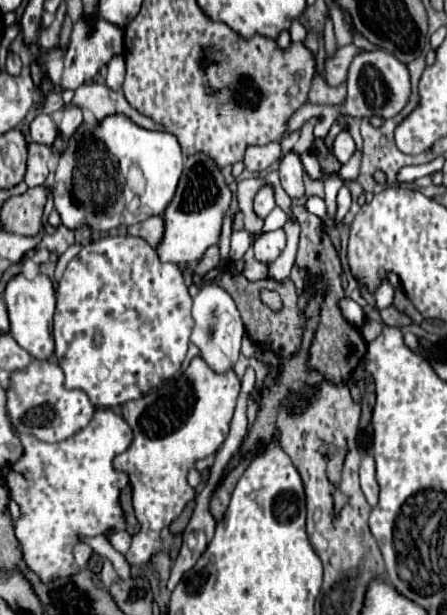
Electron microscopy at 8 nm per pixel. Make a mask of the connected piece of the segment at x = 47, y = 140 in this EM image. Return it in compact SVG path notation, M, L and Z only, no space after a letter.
M39 114L29 124L29 136L33 142L41 142L41 144L51 146L55 136L57 136L57 124L53 122L51 116Z

